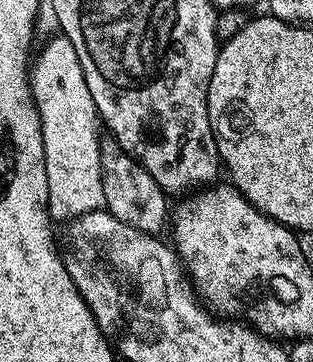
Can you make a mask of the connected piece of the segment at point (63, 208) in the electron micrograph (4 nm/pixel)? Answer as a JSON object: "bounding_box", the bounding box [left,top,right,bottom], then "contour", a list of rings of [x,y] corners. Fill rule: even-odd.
{"bounding_box":[28,35,106,223],"contour":[[[54,35],[47,41],[50,42],[39,53],[37,50],[33,54],[32,64],[28,70],[30,74],[30,90],[34,96],[36,109],[40,115],[40,127],[42,128],[42,138],[44,139],[44,163],[48,171],[48,203],[46,204],[46,210],[48,210],[55,222],[62,221],[61,223],[69,223],[75,217],[101,209],[106,204],[106,200],[104,199],[104,183],[102,182],[102,141],[100,140],[100,136],[98,137],[98,129],[100,133],[98,124],[100,118],[96,111],[96,103],[92,103],[92,91],[88,91],[88,83],[84,79],[84,67],[80,67],[80,58],[76,55],[76,47],[72,47],[72,39],[61,35]]]}

